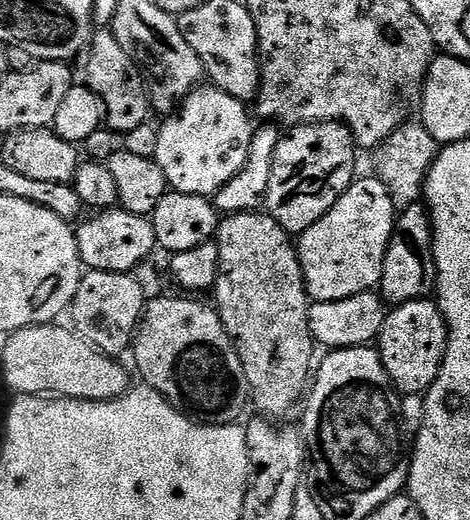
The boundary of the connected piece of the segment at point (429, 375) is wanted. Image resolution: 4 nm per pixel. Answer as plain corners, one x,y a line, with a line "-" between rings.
428,298
394,305
387,313
385,326
381,326
377,347
381,362
400,393
426,393
439,377
447,349
447,323
438,303

